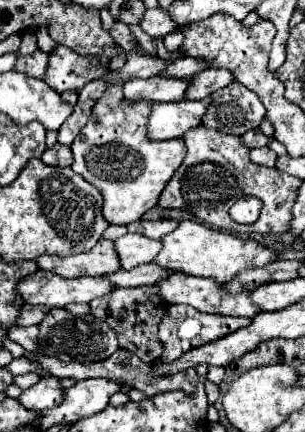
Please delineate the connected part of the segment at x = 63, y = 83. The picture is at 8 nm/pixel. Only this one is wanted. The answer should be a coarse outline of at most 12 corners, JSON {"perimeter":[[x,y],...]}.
{"perimeter":[[67,46],[49,54],[45,82],[59,94],[79,94],[109,68],[97,56]]}

